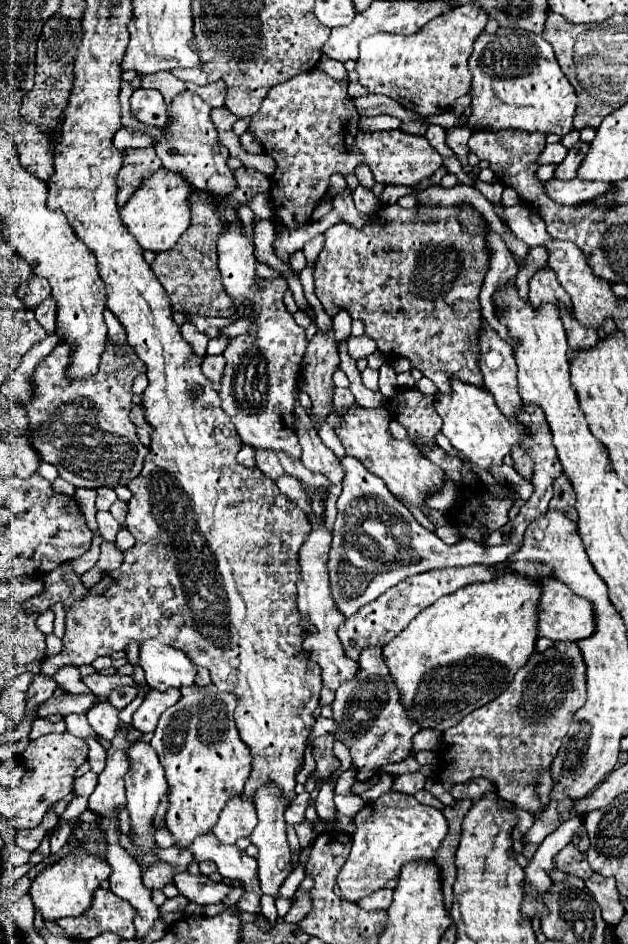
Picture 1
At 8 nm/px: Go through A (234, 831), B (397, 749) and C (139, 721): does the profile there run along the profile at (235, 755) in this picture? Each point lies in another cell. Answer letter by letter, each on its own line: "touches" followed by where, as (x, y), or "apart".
A: touches (223, 809)
B: apart
C: touches (167, 708)

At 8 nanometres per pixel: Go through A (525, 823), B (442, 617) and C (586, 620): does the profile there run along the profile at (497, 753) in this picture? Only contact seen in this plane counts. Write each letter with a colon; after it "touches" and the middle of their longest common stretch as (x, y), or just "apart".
A: touches (522, 809)
B: touches (492, 699)
C: touches (565, 640)

